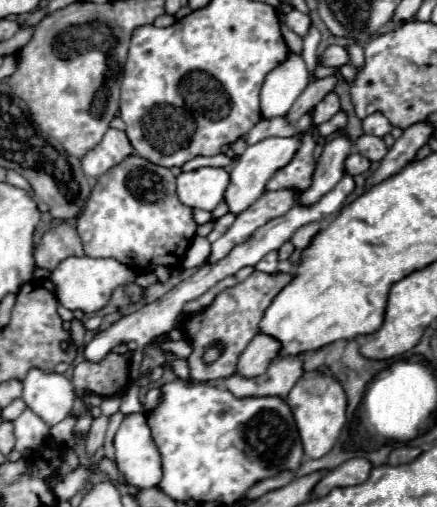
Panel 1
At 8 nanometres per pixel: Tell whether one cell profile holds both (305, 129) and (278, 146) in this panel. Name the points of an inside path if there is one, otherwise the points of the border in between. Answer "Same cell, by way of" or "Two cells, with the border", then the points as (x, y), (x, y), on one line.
Two cells, with the border (265, 191), (266, 183), (272, 178), (272, 175), (278, 169), (288, 165), (294, 158), (296, 151), (300, 148), (302, 134), (297, 132)

